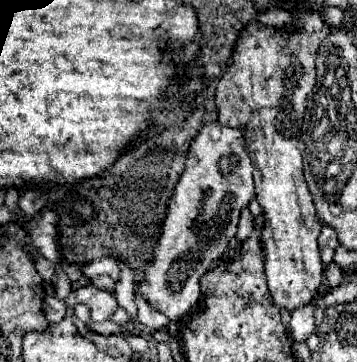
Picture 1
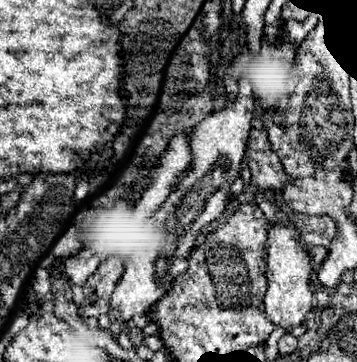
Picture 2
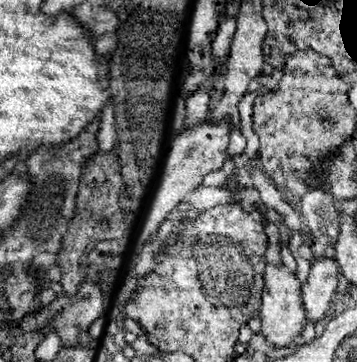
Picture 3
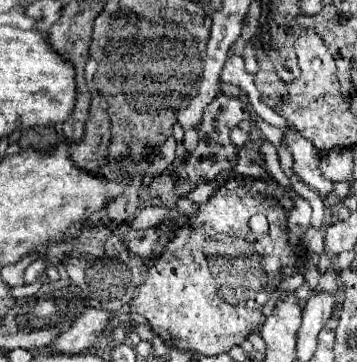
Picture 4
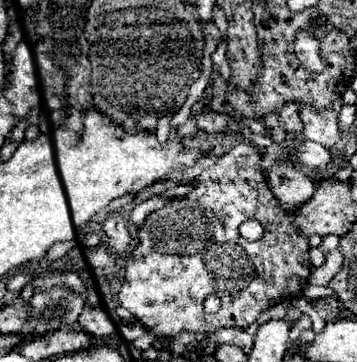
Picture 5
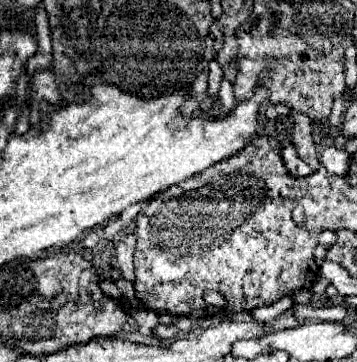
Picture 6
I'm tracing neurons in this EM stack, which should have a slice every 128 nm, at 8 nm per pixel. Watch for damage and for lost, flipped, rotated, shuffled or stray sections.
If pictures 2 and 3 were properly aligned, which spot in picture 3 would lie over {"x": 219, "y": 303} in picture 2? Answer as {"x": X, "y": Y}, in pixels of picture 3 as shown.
{"x": 214, "y": 304}

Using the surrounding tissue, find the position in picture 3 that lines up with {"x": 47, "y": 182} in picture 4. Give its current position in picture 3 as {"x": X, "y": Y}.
{"x": 62, "y": 186}

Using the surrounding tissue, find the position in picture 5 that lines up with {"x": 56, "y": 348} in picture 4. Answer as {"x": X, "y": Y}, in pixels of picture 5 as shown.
{"x": 68, "y": 343}

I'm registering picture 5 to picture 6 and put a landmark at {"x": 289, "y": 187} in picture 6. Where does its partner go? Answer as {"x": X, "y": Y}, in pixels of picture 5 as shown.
{"x": 284, "y": 189}

